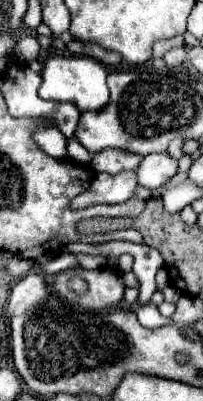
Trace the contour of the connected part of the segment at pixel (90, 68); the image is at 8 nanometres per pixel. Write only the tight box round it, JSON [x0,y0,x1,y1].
[38,56,110,112]

